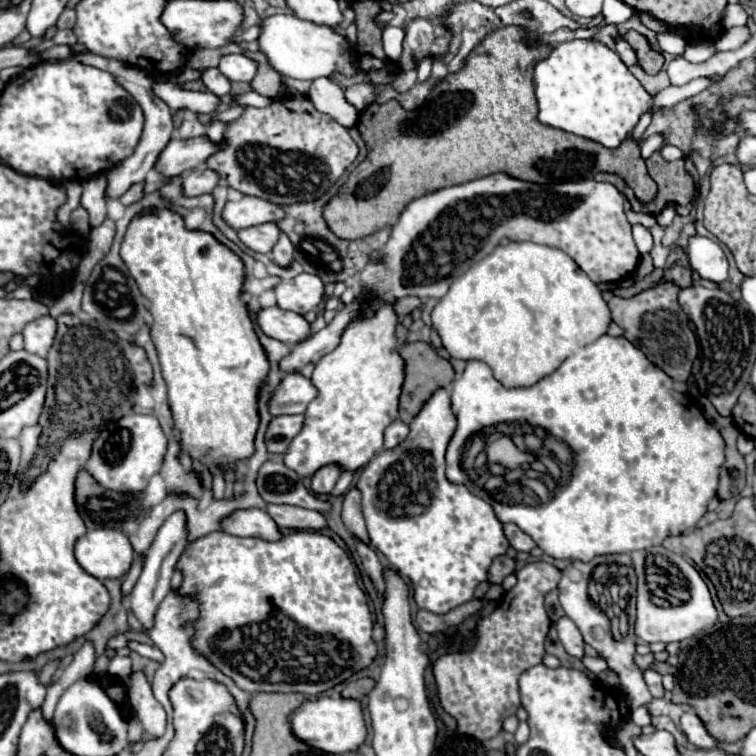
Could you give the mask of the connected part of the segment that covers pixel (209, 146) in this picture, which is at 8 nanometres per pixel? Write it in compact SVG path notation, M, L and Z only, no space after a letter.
M206 137L196 139L172 139L156 161L156 169L164 177L174 177L194 167L200 167L214 151L220 149L220 143L210 143Z

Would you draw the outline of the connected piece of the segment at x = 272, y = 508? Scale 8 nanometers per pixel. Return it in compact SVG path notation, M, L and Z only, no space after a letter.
M268 505L266 513L274 519L280 529L312 529L320 531L326 527L326 519L318 511L292 507L292 505Z

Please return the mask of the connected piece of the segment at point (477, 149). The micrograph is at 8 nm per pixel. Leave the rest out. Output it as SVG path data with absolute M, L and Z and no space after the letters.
M500 27L488 33L466 57L464 67L458 73L446 75L432 87L432 97L426 105L416 111L406 111L396 99L386 103L370 103L356 121L356 127L368 147L366 159L348 175L348 181L338 187L336 195L324 205L322 217L334 235L340 239L362 239L382 227L396 225L404 207L426 193L438 191L442 187L460 185L494 173L506 173L514 179L524 179L528 183L564 183L590 179L598 171L620 175L636 193L642 203L656 197L656 183L646 171L640 157L640 145L626 139L618 149L600 147L590 139L580 139L578 135L568 135L566 131L552 129L536 121L536 97L532 83L532 67L538 59L546 57L550 47L528 47L524 41L524 31L520 27Z

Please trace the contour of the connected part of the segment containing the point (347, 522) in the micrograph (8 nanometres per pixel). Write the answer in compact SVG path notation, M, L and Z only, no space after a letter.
M352 487L346 495L344 495L344 505L342 505L342 523L344 527L362 543L368 543L368 533L366 533L366 525L362 519L362 511L360 511L360 491L356 487Z

